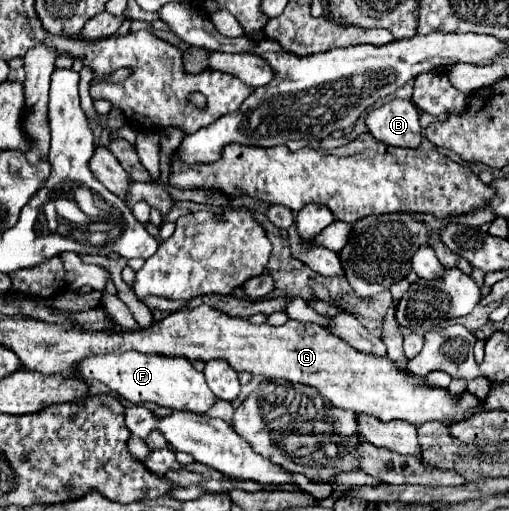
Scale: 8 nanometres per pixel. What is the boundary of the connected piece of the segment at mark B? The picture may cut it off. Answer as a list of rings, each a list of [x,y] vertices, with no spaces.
[[[391,100],[367,114],[369,132],[387,146],[417,148],[421,144],[419,112],[409,100]]]

